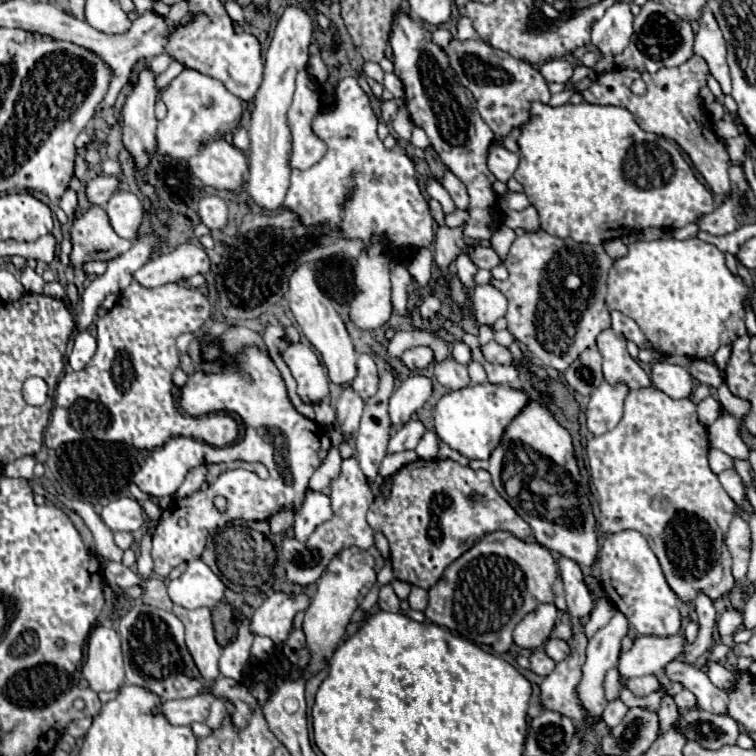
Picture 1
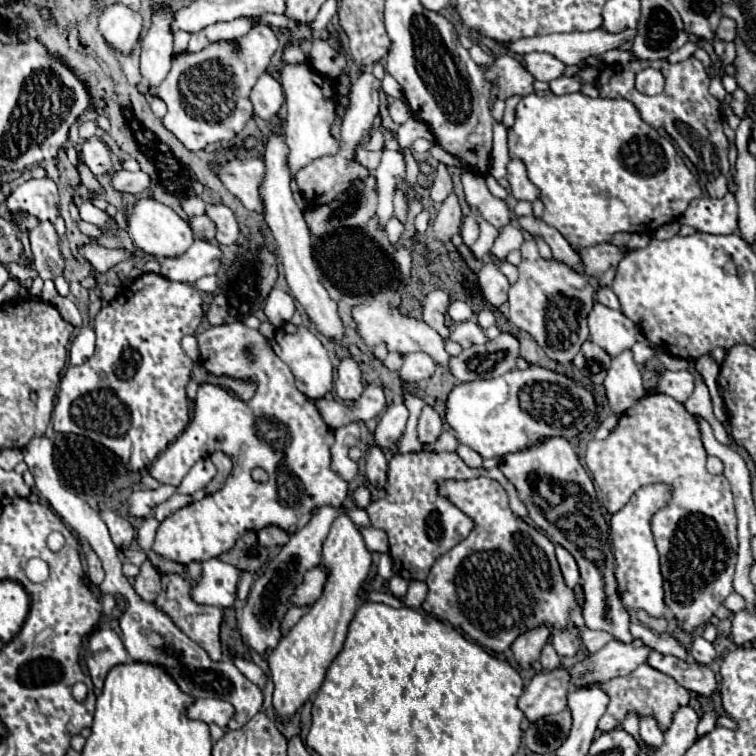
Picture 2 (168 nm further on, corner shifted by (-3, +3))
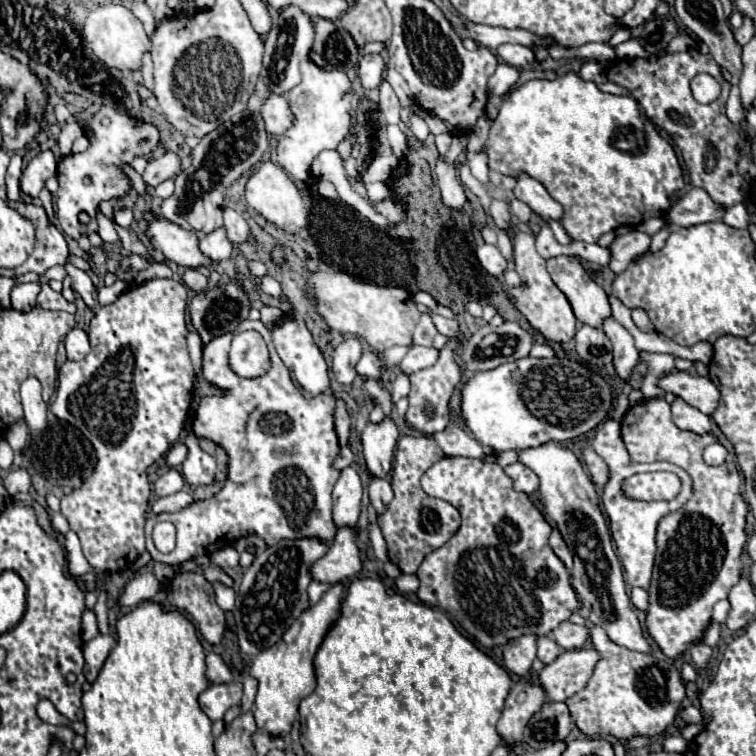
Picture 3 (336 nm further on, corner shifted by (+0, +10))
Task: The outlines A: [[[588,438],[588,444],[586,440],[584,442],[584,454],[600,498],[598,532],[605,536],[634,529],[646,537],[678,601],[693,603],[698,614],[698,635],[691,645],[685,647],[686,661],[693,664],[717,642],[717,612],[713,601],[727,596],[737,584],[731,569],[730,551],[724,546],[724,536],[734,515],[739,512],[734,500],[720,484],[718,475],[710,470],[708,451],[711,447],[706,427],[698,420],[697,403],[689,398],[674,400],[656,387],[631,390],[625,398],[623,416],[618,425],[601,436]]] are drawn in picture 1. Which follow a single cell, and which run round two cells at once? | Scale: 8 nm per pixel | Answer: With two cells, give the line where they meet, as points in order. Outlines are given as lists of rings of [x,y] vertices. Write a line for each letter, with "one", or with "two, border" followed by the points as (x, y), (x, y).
A: two, border (712, 601), (700, 592), (693, 599), (693, 602)

